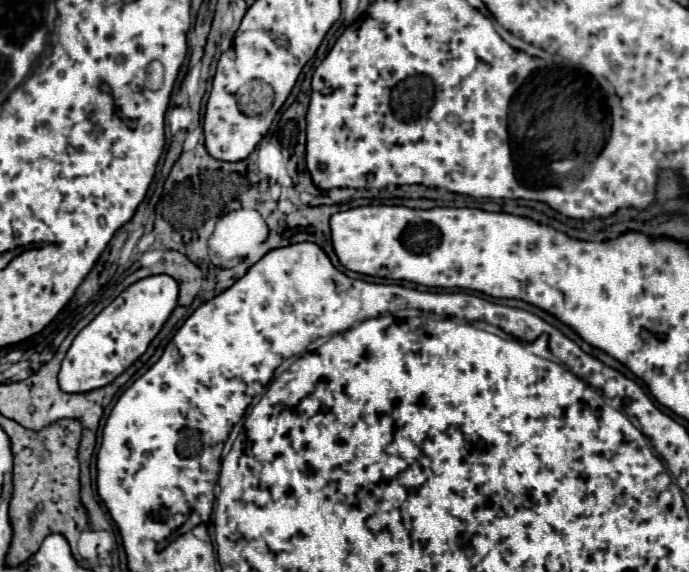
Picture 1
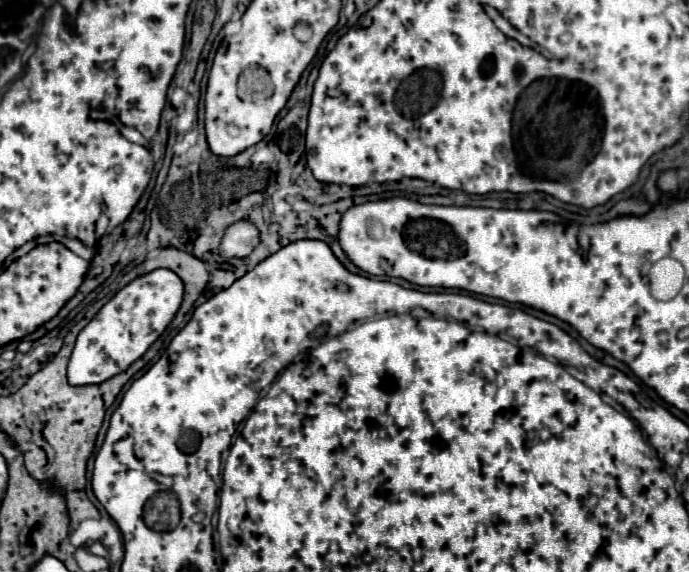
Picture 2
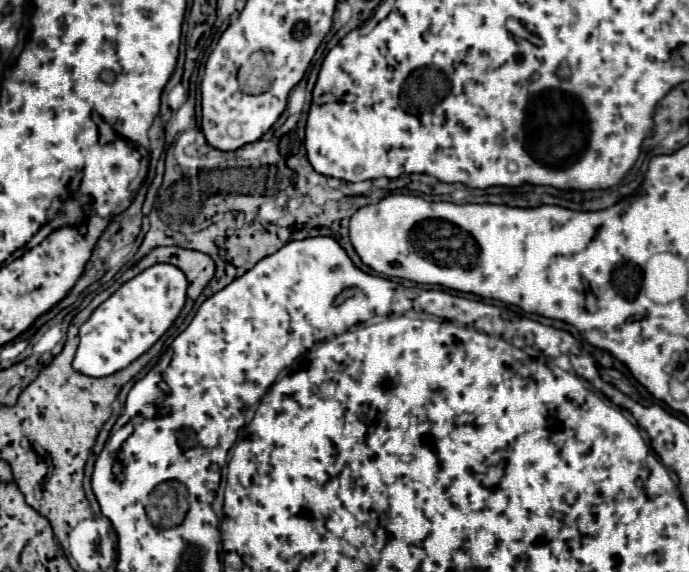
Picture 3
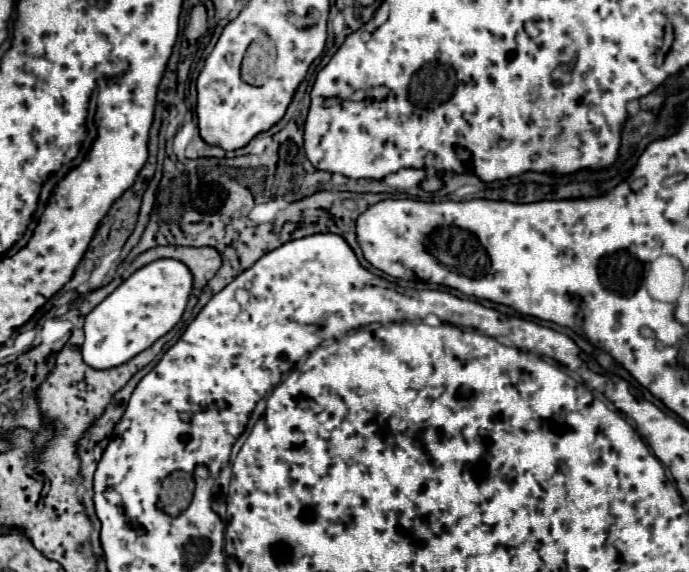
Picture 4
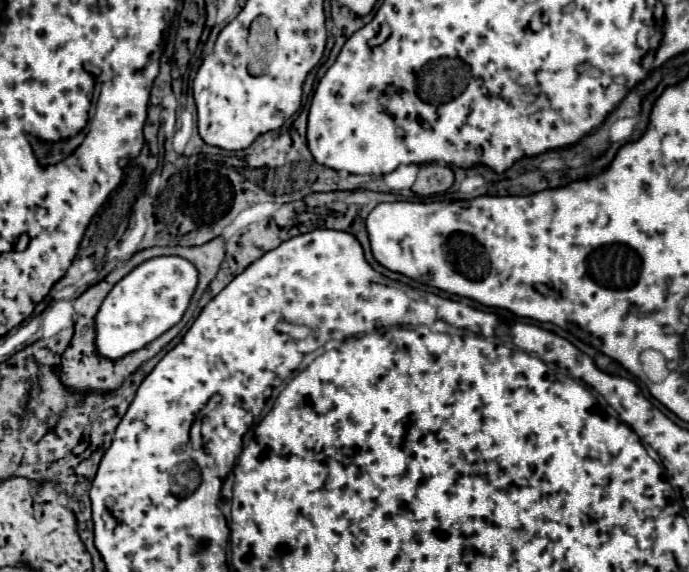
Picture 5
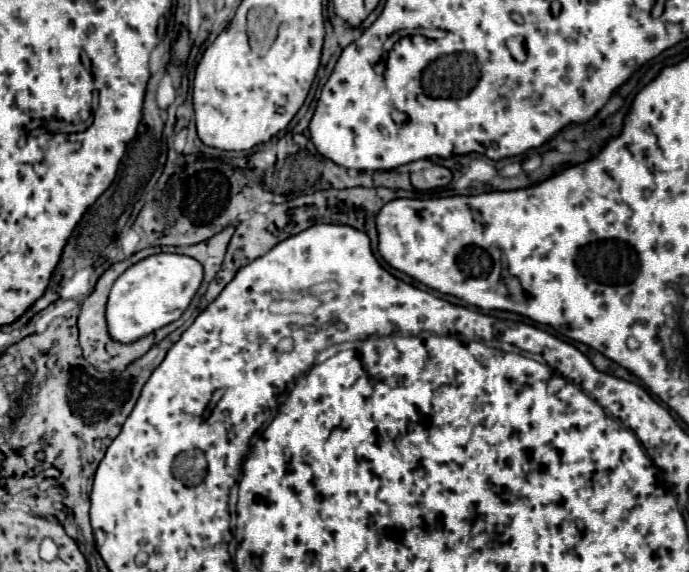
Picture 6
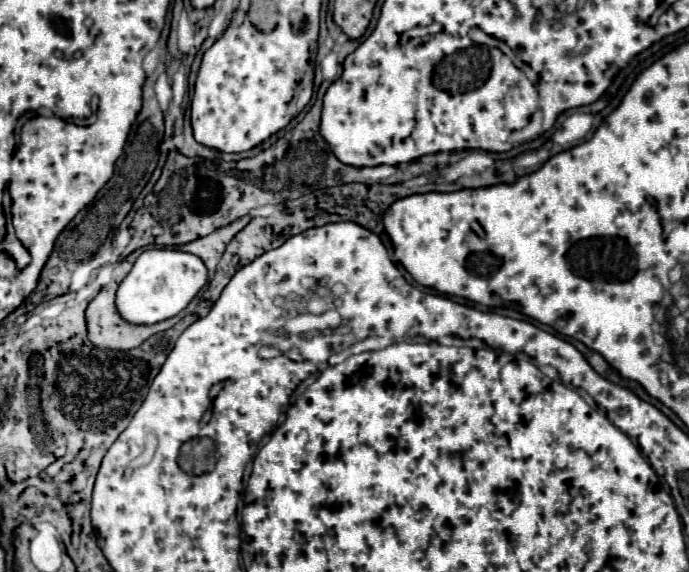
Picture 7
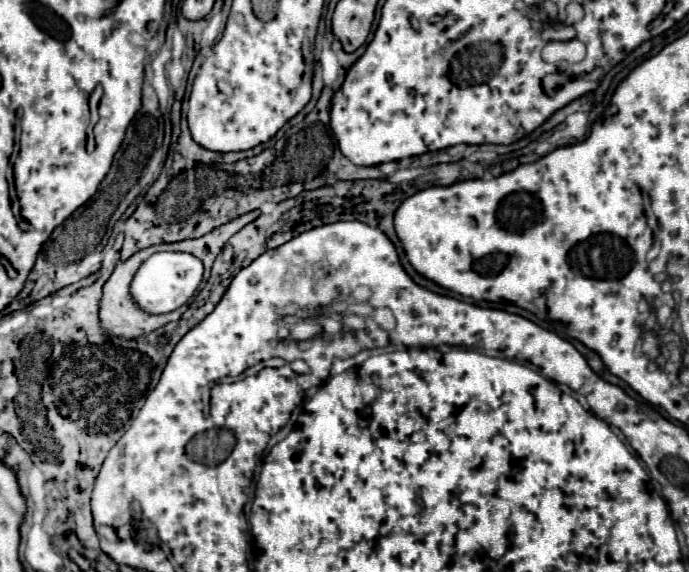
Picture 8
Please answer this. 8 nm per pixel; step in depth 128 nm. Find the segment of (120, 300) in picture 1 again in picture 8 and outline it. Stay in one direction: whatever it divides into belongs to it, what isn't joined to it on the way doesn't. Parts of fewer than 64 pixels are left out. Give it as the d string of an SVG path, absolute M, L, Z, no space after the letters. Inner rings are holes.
M158 252L150 256L140 270L136 272L132 280L132 298L138 302L140 308L144 308L150 314L164 314L180 308L198 288L202 280L202 262L194 258L192 254L182 252Z

